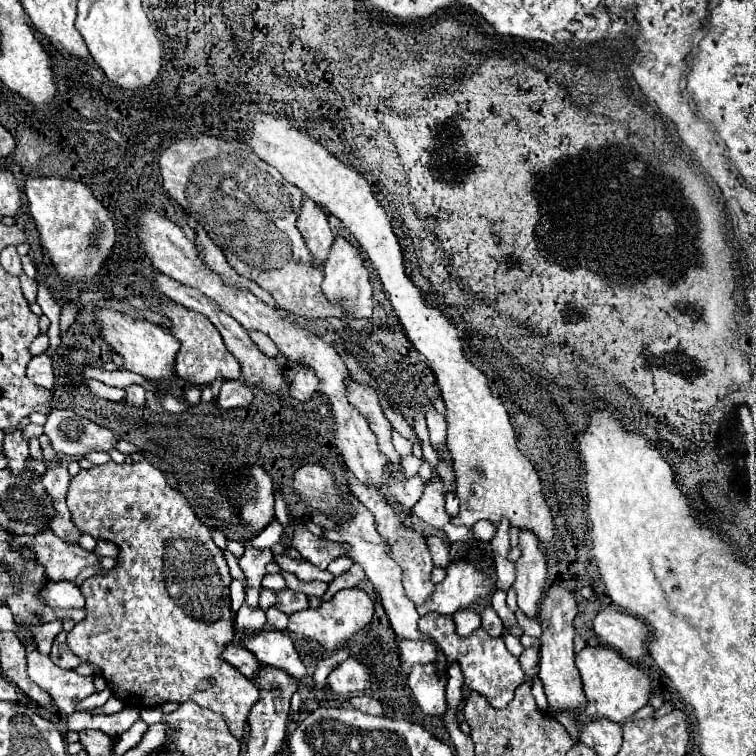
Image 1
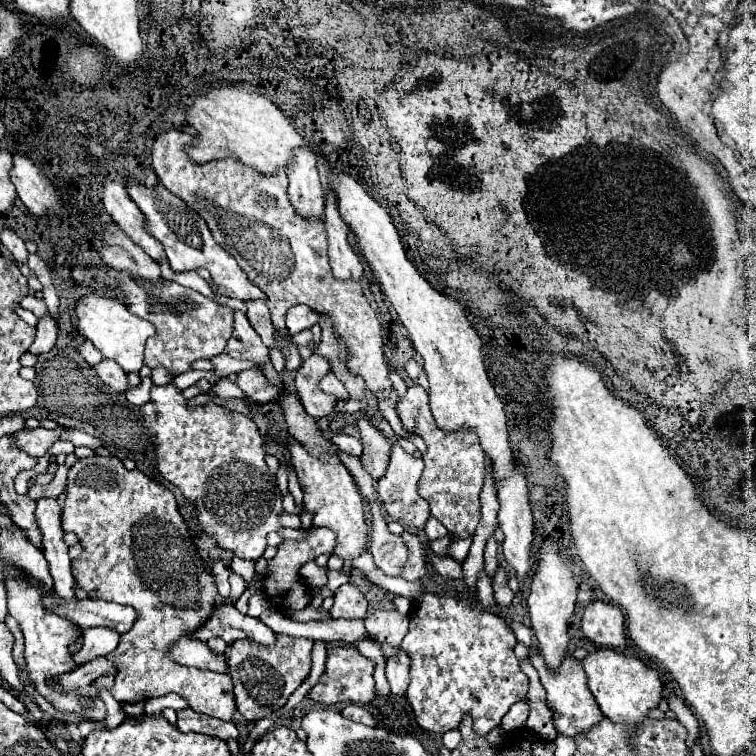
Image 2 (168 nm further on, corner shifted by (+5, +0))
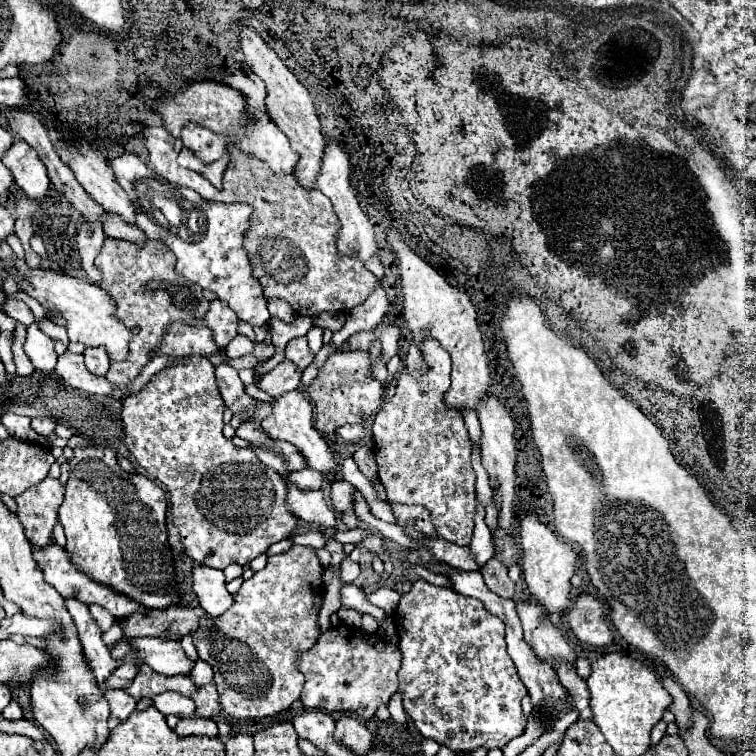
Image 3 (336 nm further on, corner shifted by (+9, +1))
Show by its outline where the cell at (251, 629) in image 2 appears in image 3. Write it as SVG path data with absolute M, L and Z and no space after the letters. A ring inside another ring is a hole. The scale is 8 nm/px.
M167 608L167 610L151 610L147 616L133 614L123 620L125 636L137 638L137 636L161 636L165 630L187 636L187 632L193 632L199 626L199 618L203 616L203 608Z

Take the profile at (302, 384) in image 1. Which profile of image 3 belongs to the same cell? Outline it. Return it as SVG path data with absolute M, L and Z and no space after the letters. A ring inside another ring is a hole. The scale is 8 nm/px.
M355 350L329 356L325 366L319 370L313 386L307 388L307 394L313 404L315 428L323 434L329 434L343 424L359 424L359 420L373 416L385 398L385 384L371 376L369 352Z

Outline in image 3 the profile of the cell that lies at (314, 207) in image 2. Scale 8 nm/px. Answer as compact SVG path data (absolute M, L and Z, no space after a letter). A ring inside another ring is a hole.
M241 26L239 28L239 46L241 46L251 70L261 80L265 80L265 84L267 84L265 104L267 104L267 110L269 110L271 118L287 134L287 138L291 142L291 148L301 154L301 160L299 160L299 164L295 168L295 178L299 180L299 186L309 188L309 190L315 188L315 180L319 176L321 156L323 156L323 148L325 148L325 138L321 134L321 124L319 124L319 118L315 114L315 106L313 106L311 94L287 70L287 66L281 62L281 58L275 54L275 50L269 48L265 44L265 40L253 28L249 28L249 26Z

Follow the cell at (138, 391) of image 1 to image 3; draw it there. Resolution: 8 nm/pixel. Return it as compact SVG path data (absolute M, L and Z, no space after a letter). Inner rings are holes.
M85 348L85 366L95 376L105 376L109 370L109 356L105 348Z

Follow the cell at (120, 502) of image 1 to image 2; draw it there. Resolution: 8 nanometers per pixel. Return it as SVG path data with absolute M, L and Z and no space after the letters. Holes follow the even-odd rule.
M97 455L77 459L77 463L69 469L69 485L67 499L63 503L61 527L65 531L73 531L85 549L85 553L73 561L73 577L77 579L79 587L87 591L89 599L129 605L137 613L135 625L121 635L117 649L105 655L105 659L111 661L117 669L111 695L119 703L141 703L153 697L163 697L167 693L177 693L197 713L207 713L211 717L231 721L233 713L237 711L231 677L225 673L183 667L169 657L173 641L179 641L181 637L197 631L211 617L217 599L215 577L211 577L211 567L205 565L209 561L203 561L203 557L199 555L197 545L189 535L187 523L177 509L173 493L149 479L139 469L127 471L117 457Z

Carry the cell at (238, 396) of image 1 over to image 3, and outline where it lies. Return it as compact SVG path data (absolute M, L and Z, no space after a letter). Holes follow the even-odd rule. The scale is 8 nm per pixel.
M283 360L279 366L275 366L269 374L263 376L263 380L259 382L259 388L263 392L267 392L269 396L281 396L283 392L295 390L299 386L303 370L299 370L291 360Z

